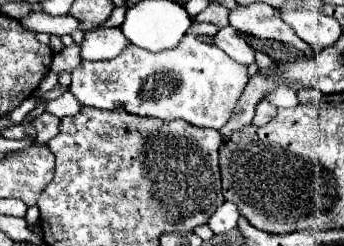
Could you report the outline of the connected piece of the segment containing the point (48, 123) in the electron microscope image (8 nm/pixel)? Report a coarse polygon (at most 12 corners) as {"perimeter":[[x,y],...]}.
{"perimeter":[[36,118],[36,144],[58,134],[60,118]]}

